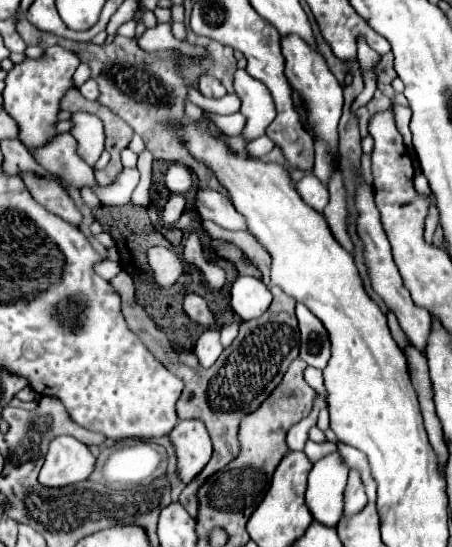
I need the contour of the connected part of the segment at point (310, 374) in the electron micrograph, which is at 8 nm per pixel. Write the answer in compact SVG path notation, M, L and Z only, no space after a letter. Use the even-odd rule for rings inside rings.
M307 367L305 369L305 381L313 387L313 389L321 393L325 399L327 398L327 391L323 387L323 377L321 377L321 371L315 369L315 367Z

